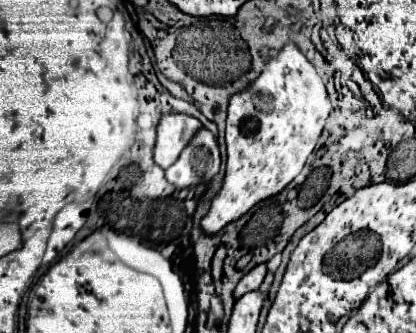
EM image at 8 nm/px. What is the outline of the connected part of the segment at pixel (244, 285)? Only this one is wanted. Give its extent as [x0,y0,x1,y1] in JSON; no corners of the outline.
[234,264,266,298]

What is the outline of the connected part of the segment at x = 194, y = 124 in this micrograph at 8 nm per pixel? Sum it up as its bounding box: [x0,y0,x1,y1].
[154,114,202,170]

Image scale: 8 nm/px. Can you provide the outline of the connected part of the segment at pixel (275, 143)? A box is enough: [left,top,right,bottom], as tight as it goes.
[202,44,330,232]

